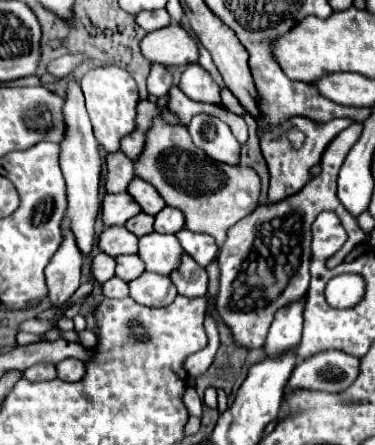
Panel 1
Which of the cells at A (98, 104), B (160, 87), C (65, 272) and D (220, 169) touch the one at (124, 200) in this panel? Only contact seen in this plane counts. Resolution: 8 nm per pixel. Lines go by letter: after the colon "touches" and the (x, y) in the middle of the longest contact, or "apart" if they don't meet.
A: apart
B: apart
C: apart
D: apart

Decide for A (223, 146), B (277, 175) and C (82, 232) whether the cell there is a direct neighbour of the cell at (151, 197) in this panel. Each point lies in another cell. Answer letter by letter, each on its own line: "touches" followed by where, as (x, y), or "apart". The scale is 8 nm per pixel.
A: apart
B: apart
C: apart

